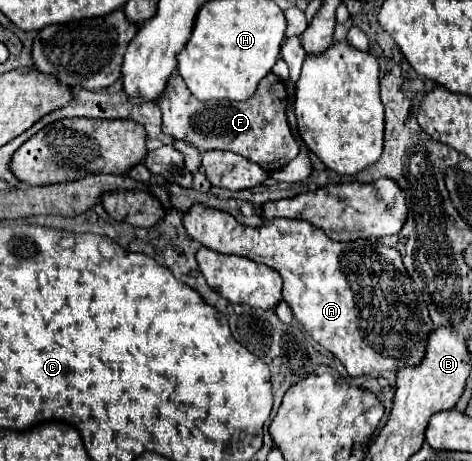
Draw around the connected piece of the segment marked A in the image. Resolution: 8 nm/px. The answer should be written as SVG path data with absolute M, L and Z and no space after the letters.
M202 204L192 206L184 214L184 226L186 232L202 246L208 246L222 254L244 256L274 268L284 280L282 300L292 308L294 318L318 344L322 344L344 364L350 376L398 370L402 366L416 366L424 358L426 338L432 332L434 324L428 316L428 308L422 294L416 294L414 290L414 280L406 272L398 250L382 246L374 240L336 242L306 220L276 218L264 220L258 228L250 228L240 224L232 214Z

